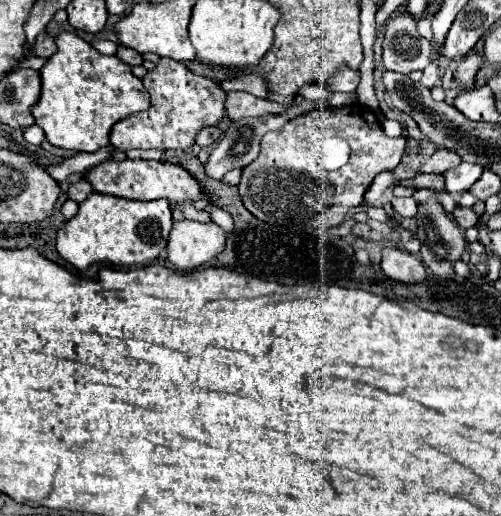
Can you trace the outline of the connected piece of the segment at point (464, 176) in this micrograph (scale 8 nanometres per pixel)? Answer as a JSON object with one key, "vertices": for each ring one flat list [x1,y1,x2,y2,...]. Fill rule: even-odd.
{"vertices":[[462,162,456,168,450,168,444,172,444,180,446,180,446,190,448,192,466,192,470,190,470,186,482,176,480,164,468,164]]}

